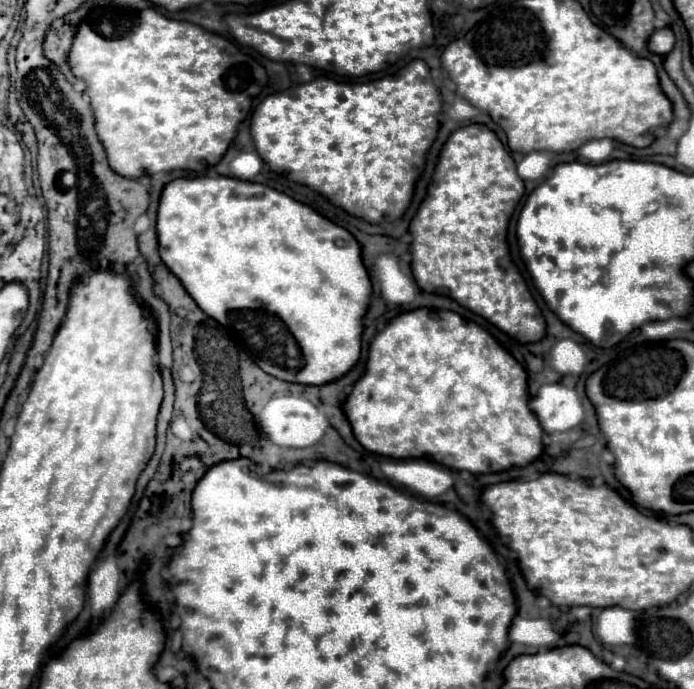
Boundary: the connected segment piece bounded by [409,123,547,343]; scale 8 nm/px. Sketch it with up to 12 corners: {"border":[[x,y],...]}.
{"border":[[481,123],[409,225],[423,291],[521,343],[547,323],[507,245],[525,183]]}

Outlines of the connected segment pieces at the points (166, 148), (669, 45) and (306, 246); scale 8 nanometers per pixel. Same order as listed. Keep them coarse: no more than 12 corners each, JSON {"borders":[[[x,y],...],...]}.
{"borders":[[[95,9],[69,63],[127,179],[217,165],[269,83],[227,37]],[[669,27],[657,29],[649,39],[649,49],[667,55],[675,45]],[[165,185],[163,263],[269,375],[357,365],[347,229],[267,185]]]}

